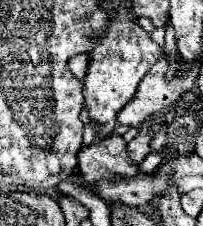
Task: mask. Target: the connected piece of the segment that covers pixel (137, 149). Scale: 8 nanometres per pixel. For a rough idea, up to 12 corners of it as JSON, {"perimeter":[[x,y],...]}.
{"perimeter":[[140,132],[128,142],[128,156],[142,162],[154,132]]}

